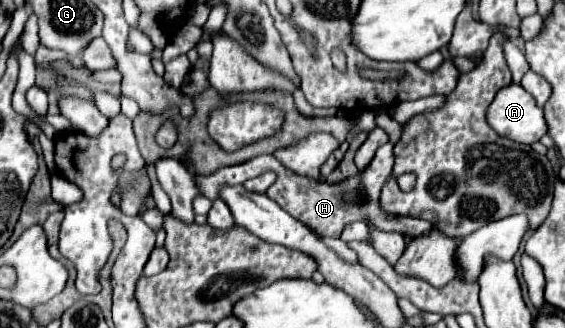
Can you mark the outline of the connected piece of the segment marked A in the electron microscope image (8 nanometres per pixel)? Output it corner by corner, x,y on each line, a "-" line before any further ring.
509,84
497,92
491,108
487,108
487,124
499,136
521,144
533,144
547,134
543,108
519,84

